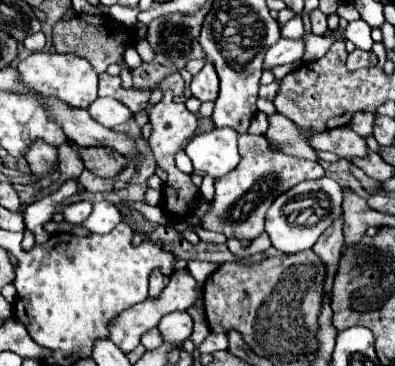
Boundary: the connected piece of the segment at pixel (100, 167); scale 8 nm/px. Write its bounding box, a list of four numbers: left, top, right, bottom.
[79,147,127,177]

